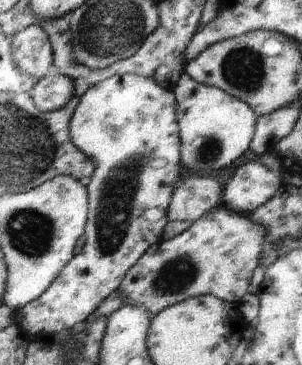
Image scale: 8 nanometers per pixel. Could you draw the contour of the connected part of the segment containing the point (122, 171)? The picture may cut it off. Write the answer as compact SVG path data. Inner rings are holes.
M116 75L88 88L80 98L69 124L71 142L94 162L94 174L88 184L88 214L85 226L86 244L82 253L66 264L52 285L35 305L22 308L19 328L30 337L51 336L79 327L110 294L118 291L128 270L162 240L162 231L169 222L166 210L172 201L174 186L181 178L180 134L177 101L172 91L158 86L152 78L139 75Z

